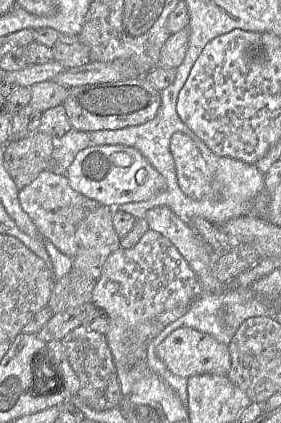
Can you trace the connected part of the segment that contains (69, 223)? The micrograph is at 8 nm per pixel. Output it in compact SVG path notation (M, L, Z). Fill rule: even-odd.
M51 170L41 172L31 184L19 190L18 196L21 207L37 226L40 236L72 258L77 253L75 234L79 223L102 205L74 190L66 175Z

